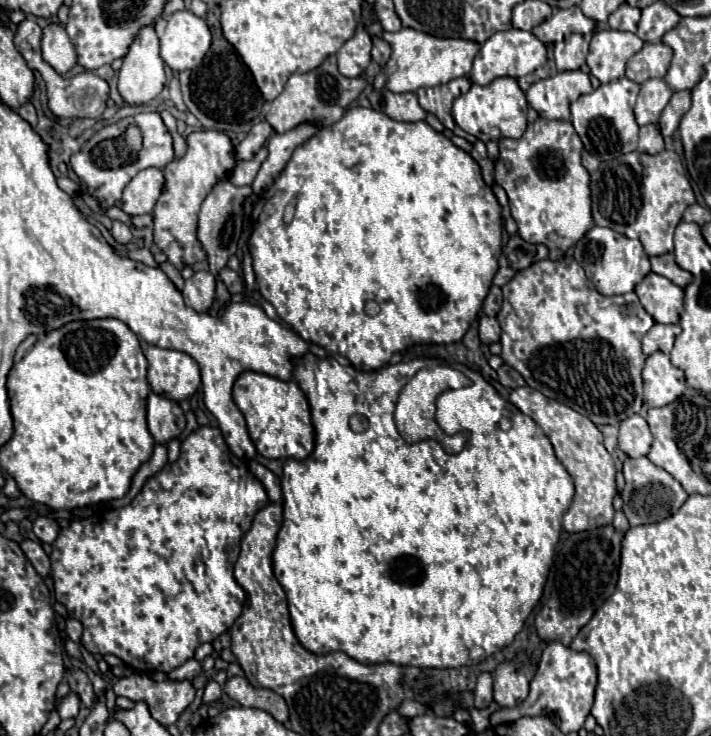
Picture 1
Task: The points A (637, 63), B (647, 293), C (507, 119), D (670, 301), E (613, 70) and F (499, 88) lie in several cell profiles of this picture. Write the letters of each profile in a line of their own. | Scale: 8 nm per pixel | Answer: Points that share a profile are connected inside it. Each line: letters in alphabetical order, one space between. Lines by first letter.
A
B D
C F
E

